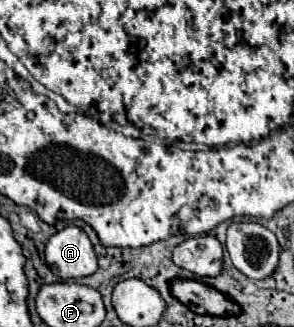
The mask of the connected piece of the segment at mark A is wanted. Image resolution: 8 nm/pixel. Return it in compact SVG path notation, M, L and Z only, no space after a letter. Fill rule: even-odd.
M65 227L51 235L45 245L45 259L61 279L79 279L97 271L93 245L79 227Z

